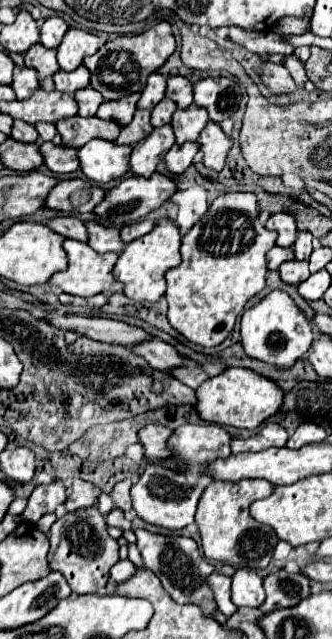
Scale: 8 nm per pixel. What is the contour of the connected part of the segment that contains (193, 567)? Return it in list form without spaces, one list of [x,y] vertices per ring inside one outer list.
[[[145,528],[135,530],[135,536],[137,536],[137,548],[141,552],[143,564],[157,574],[157,578],[161,580],[161,586],[165,588],[165,592],[177,604],[197,602],[205,610],[205,614],[209,612],[213,616],[217,604],[215,604],[213,592],[205,584],[205,578],[215,570],[215,566],[207,558],[201,556],[197,542],[193,538],[187,538],[187,536],[159,534],[159,532],[149,532]]]

